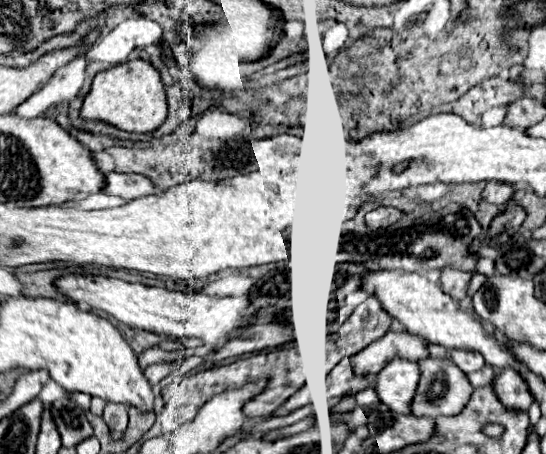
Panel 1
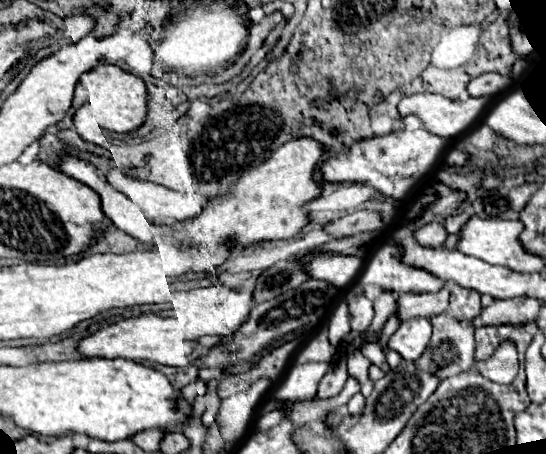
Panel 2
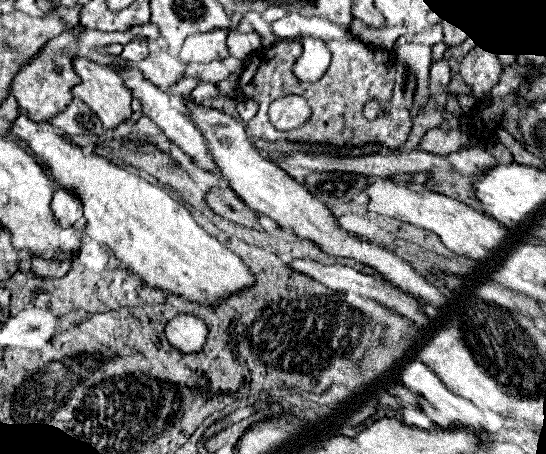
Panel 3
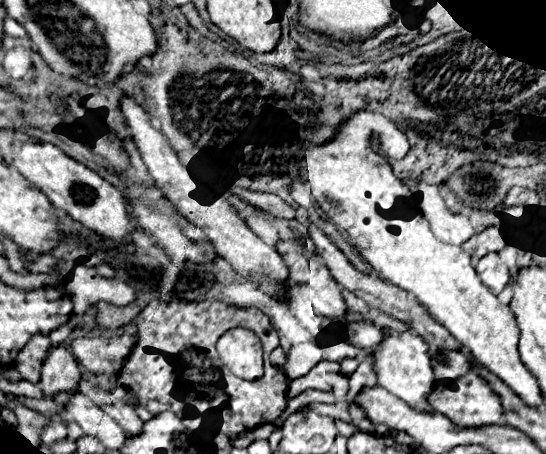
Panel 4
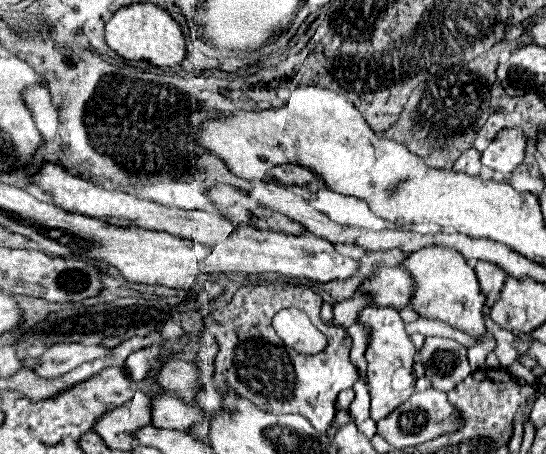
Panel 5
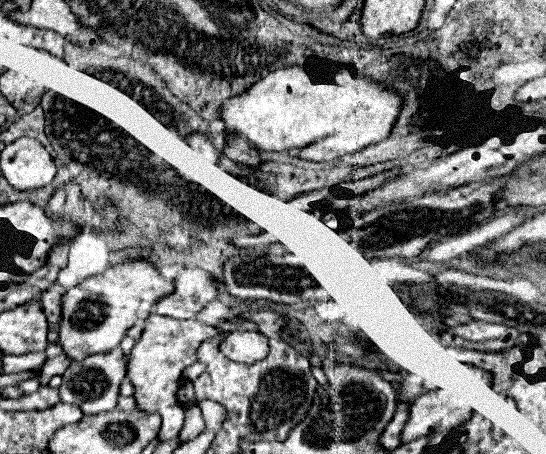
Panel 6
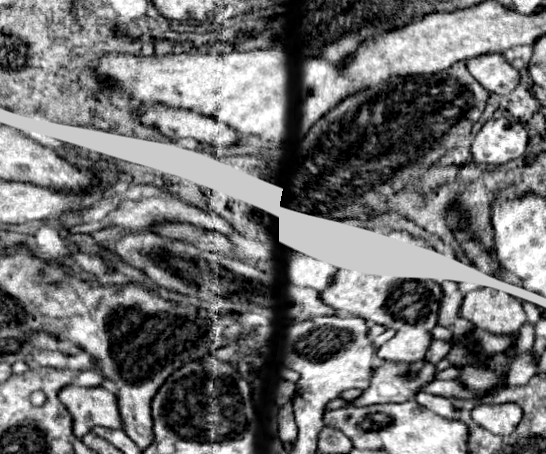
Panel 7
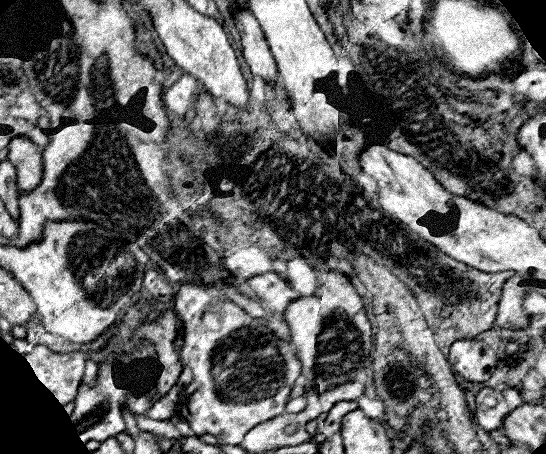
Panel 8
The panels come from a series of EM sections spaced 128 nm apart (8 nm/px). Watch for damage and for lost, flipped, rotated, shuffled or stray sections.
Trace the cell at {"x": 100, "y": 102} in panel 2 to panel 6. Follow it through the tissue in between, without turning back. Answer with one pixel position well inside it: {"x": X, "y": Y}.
{"x": 393, "y": 0}

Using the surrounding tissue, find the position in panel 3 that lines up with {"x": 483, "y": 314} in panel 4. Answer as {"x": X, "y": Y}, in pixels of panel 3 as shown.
{"x": 67, "y": 174}

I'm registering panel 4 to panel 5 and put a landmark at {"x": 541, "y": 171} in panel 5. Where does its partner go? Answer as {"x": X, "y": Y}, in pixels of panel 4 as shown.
{"x": 529, "y": 296}

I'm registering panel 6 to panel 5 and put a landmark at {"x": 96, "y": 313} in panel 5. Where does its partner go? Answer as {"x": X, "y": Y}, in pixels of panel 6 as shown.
{"x": 450, "y": 289}

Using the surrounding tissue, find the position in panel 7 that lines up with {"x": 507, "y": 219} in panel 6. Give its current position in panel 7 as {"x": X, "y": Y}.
{"x": 57, "y": 248}

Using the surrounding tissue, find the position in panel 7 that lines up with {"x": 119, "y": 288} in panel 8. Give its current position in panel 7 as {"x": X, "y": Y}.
{"x": 237, "y": 398}

